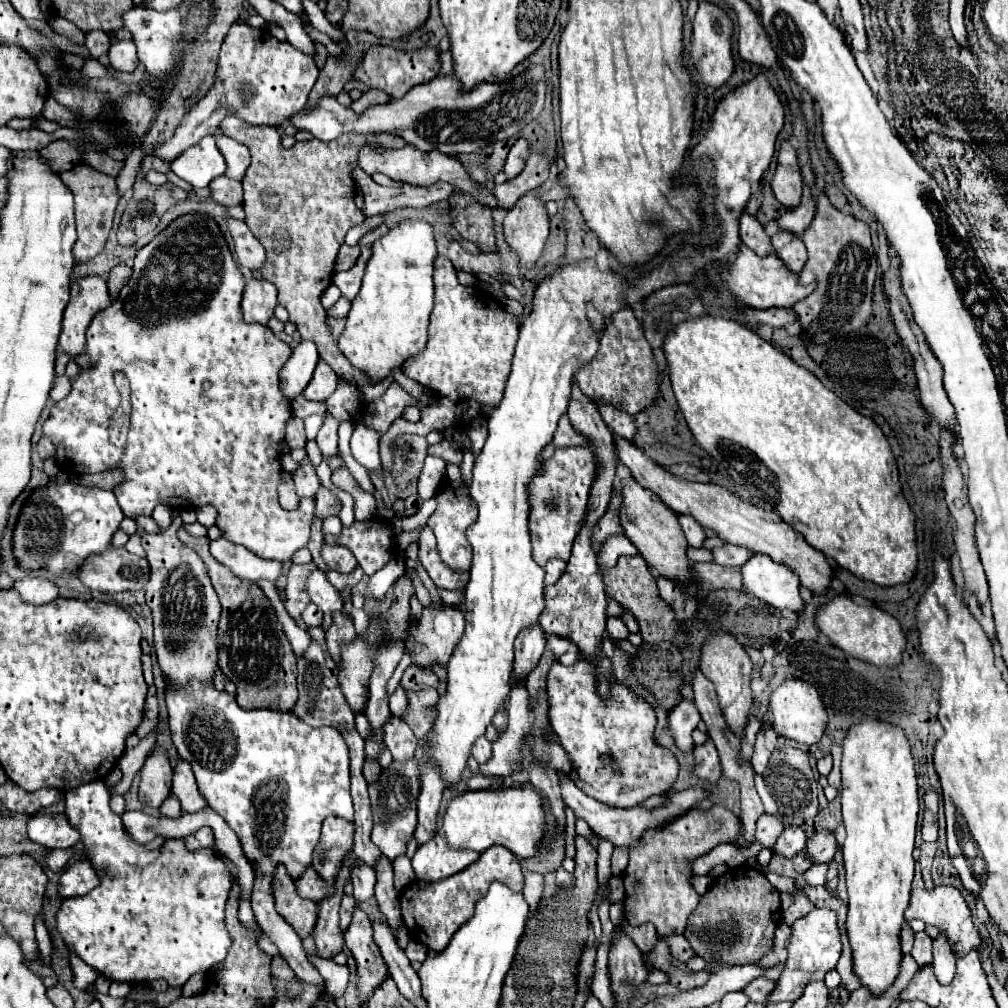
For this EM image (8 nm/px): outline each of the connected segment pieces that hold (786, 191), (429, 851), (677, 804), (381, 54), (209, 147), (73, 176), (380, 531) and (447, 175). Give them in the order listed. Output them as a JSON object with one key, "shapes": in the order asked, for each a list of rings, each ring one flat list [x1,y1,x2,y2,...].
{"shapes":[[[784,140,778,152,778,166,772,178,772,192,774,198,788,206,788,208,796,208,800,204,800,196,802,196,802,176,800,176,800,166,798,166,798,158,796,158,796,148]],[[436,834,430,842,422,844,414,858,412,868,416,872,416,878,422,882,438,882,448,876,458,874,472,862,476,862,480,854,472,850,450,850,446,840]],[[558,770,558,780,560,780,560,790,562,790,562,800,566,806,570,806,576,816,584,818,590,828,598,834,598,836,604,836,608,838,614,846,634,846,636,840,640,840,640,836,644,834,646,828,660,828,660,824,664,826,668,820,672,820,674,816,680,816,682,812,688,812,694,804,698,804,700,800,706,798,706,792,700,790,700,788,690,788,690,790,682,790,682,792,676,792,672,794,670,802,664,806,664,808,658,808,658,810,644,810,644,808,612,808,612,806,606,806,602,802,596,802,592,800,590,796,586,796,576,784,574,780,570,778,570,774,566,772,560,772]],[[370,46,368,52,364,54,362,62,358,64,354,78,362,84,366,84,368,88,374,90,382,90,386,92,390,98,400,98,404,96,412,86,416,84,424,84,432,78,438,76,440,70,440,62,438,62,438,50,436,48,420,48,420,50,398,50,394,46]],[[214,136,200,140,172,162,172,172,178,178,190,182,194,188,206,188,214,178,222,176,224,170,226,162,216,146]],[[78,164,66,172,60,174,62,182,70,188,74,194,74,214,76,214,76,228,78,228,78,240,74,244,74,260,76,262,88,262,92,260,106,244,106,238,112,230,114,210,120,200,120,194,116,190,116,180,112,176,106,176,88,164]],[[370,518,366,522,354,522,350,528,344,528,340,536,324,534,326,542,344,544,358,558,358,564,366,574,380,570,396,552,394,540,390,538,388,520]],[[370,146,362,150,360,154,360,168,366,172,366,174,376,174,376,172,382,172,386,174,388,178,392,180,404,180,404,182,410,182,414,186,430,186,430,184,436,184,436,182,448,182,464,192,470,192,474,198,478,200,484,200,488,202,492,208,496,208,496,200,492,196,490,190,484,190,482,184,476,184,464,170,464,166,454,158,454,156,446,156,442,152,420,152,418,148,412,148,412,146,404,146,404,148,398,148,398,150,388,150,388,152,382,152,382,154,376,154]]]}

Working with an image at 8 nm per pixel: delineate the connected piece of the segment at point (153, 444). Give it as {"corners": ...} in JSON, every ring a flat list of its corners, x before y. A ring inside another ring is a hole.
{"corners":[[186,214,186,216,176,218,150,244,146,244,144,248,138,250,136,260,134,260,134,268,132,268,132,278,122,288,118,300,114,300,110,304,110,308,104,308,102,312,98,312,92,318,92,322,86,330,86,350,84,350,90,356,90,368,80,368,80,372,72,378,70,394,64,400,54,404,48,420,42,426,42,436,52,440,52,444,56,446,54,460,60,466,60,470,66,472,70,478,82,476,82,474,96,474,96,472,102,472,102,470,114,468,114,466,124,466,124,482,114,488,113,492,118,498,118,504,120,504,126,518,134,518,136,514,150,516,152,510,160,502,168,502,168,504,172,504,172,508,176,506,176,510,212,504,218,512,216,526,222,530,222,536,226,540,246,546,250,552,254,552,260,558,292,558,292,554,296,550,300,550,308,544,310,524,312,524,312,516,314,516,314,498,300,500,296,510,284,510,278,502,278,486,284,482,284,470,280,464,280,456,282,456,280,444,284,442,286,422,292,416,290,400,280,392,278,372,282,370,284,362,288,360,292,348,286,342,282,342,280,338,276,338,268,326,248,324,242,318,242,308,240,308,242,292,244,292,244,276,238,270,222,234,220,234,218,224,204,214],[116,370,122,370,130,380,132,414,130,414,130,426,124,452,118,450,108,440,108,424,120,406,120,392,114,386,114,378,112,378]]}

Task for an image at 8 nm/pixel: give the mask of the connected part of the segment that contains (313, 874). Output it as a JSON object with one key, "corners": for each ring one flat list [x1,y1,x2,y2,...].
{"corners":[[306,866,306,870,300,874,300,878,296,880,296,888,302,898,310,898,314,902,320,902,334,892,330,884,324,884,324,880,320,880,320,874,312,866]]}

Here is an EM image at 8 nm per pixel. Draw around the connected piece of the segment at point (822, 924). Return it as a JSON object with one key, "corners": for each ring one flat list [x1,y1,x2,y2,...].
{"corners":[[814,908,808,916,796,920,792,924,792,936,786,946,788,950,788,960,784,964,784,970,780,978,776,980,774,990,768,994,764,1004,778,1004,786,1000,796,1000,802,996,804,988,812,980,822,980,824,974,832,968,836,968,836,962,842,952,842,940,840,940,840,930,838,930,838,916,830,908]]}

